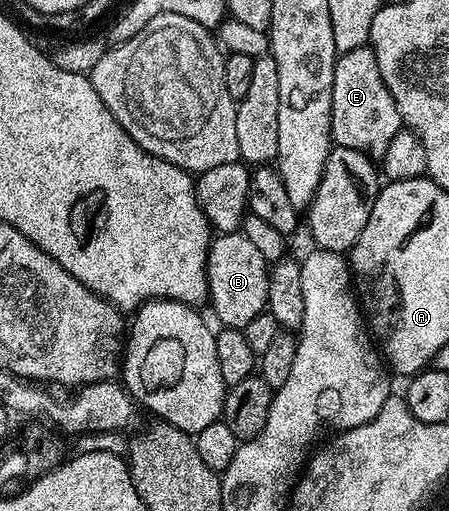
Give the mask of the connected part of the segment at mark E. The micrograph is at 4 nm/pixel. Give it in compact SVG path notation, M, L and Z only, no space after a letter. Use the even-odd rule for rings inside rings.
M368 46L341 53L332 78L332 140L337 147L360 150L365 156L380 158L388 142L403 131L404 125L396 102L380 78L374 52Z

